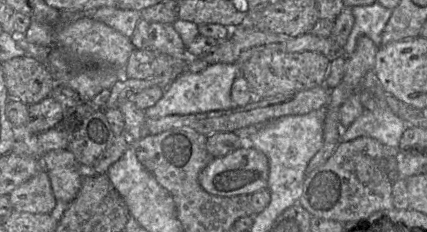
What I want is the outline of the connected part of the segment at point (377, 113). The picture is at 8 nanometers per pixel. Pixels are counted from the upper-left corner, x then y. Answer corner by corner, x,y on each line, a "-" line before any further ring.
375,75
375,109
365,109
344,131
342,142
369,137
399,149
401,137
408,125
390,109
385,95
386,92

